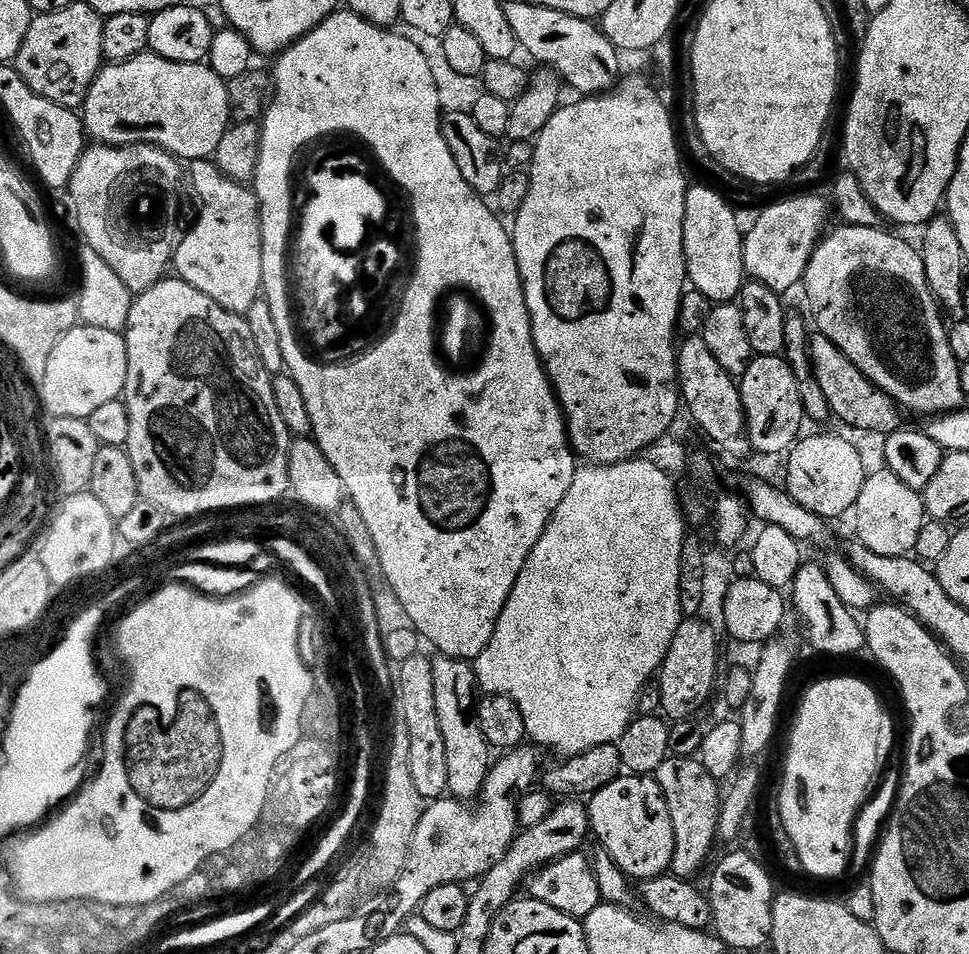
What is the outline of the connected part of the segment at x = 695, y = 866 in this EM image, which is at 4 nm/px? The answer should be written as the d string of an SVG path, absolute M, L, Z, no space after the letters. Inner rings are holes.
M676 754L669 755L668 760L662 762L662 766L658 766L654 779L658 782L658 786L666 798L666 810L670 810L670 822L674 822L674 858L670 869L671 875L678 879L691 881L703 870L704 863L708 859L710 859L709 861L713 859L712 847L718 844L721 785L706 770L700 759L692 757L691 760L688 756L676 756Z

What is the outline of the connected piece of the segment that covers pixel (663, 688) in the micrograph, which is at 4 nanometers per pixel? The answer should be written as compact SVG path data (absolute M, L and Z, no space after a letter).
M699 618L681 619L678 634L670 642L670 650L660 667L660 704L664 707L663 715L673 721L684 720L692 716L712 696L712 687L717 687L716 671L720 668L720 640L717 632L706 621Z

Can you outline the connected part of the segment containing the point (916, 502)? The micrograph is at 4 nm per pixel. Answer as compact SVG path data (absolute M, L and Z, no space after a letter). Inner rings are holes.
M881 470L865 479L862 494L858 494L858 502L854 509L856 516L856 536L859 543L866 545L874 554L887 556L906 556L915 553L918 534L926 519L924 497L915 492L902 478L894 473Z

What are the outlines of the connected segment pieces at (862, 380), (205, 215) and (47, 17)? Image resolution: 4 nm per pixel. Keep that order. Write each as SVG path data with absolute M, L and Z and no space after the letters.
M819 334L813 335L808 341L808 353L812 356L812 365L816 371L818 382L822 382L822 390L826 390L828 411L833 417L837 416L844 424L857 428L860 432L889 432L901 431L901 409L882 390L878 390L865 378L862 370L830 342L830 338Z
M211 159L191 161L186 176L195 199L196 196L200 199L200 217L196 225L179 238L175 275L194 286L194 290L202 290L206 298L218 302L227 312L247 314L250 306L261 299L264 286L262 230L256 193L251 187L222 175L220 167Z
M78 2L74 6L66 6L57 12L42 12L33 15L30 30L26 30L26 38L22 38L22 46L18 50L14 67L20 77L42 98L50 98L58 106L76 110L83 105L88 97L90 86L96 80L96 75L104 67L106 61L102 54L102 30L105 17L97 14L87 2Z

